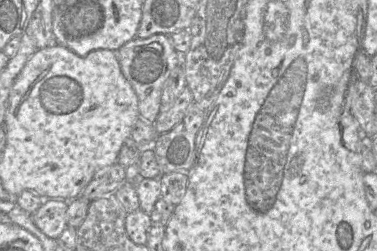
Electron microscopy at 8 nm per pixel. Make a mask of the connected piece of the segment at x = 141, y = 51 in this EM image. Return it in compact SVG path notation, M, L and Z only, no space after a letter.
M154 34L145 39L135 37L114 52L117 54L124 77L137 95L140 117L155 122L161 111L163 87L171 71L182 63L182 56L174 49L166 34Z

